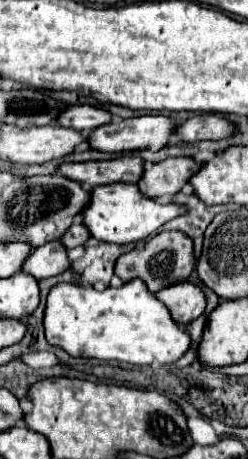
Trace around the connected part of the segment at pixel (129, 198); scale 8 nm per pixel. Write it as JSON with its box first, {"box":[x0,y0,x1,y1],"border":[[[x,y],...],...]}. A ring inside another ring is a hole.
{"box":[78,183,184,243],"border":[[[112,183],[90,189],[90,201],[78,215],[94,239],[104,243],[132,243],[146,239],[150,233],[154,233],[158,227],[162,227],[182,211],[184,209],[178,205],[162,205],[154,199],[144,197],[136,185]]]}

